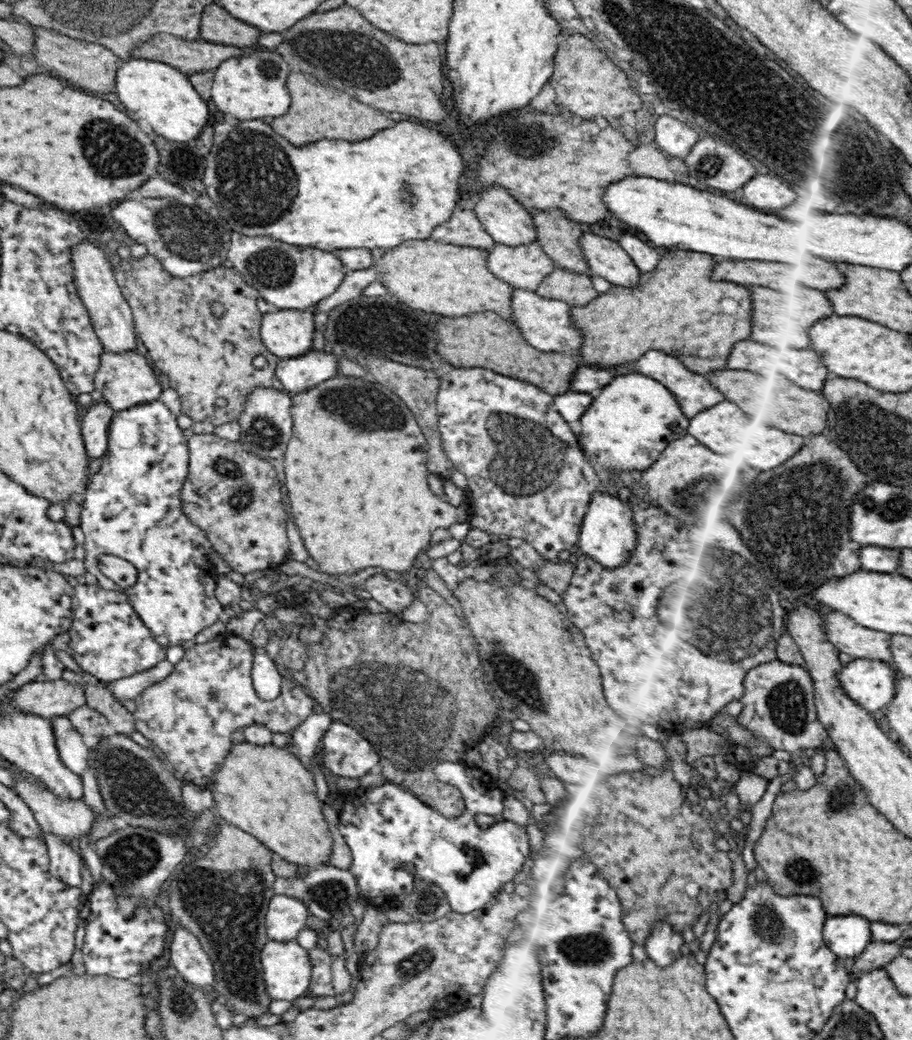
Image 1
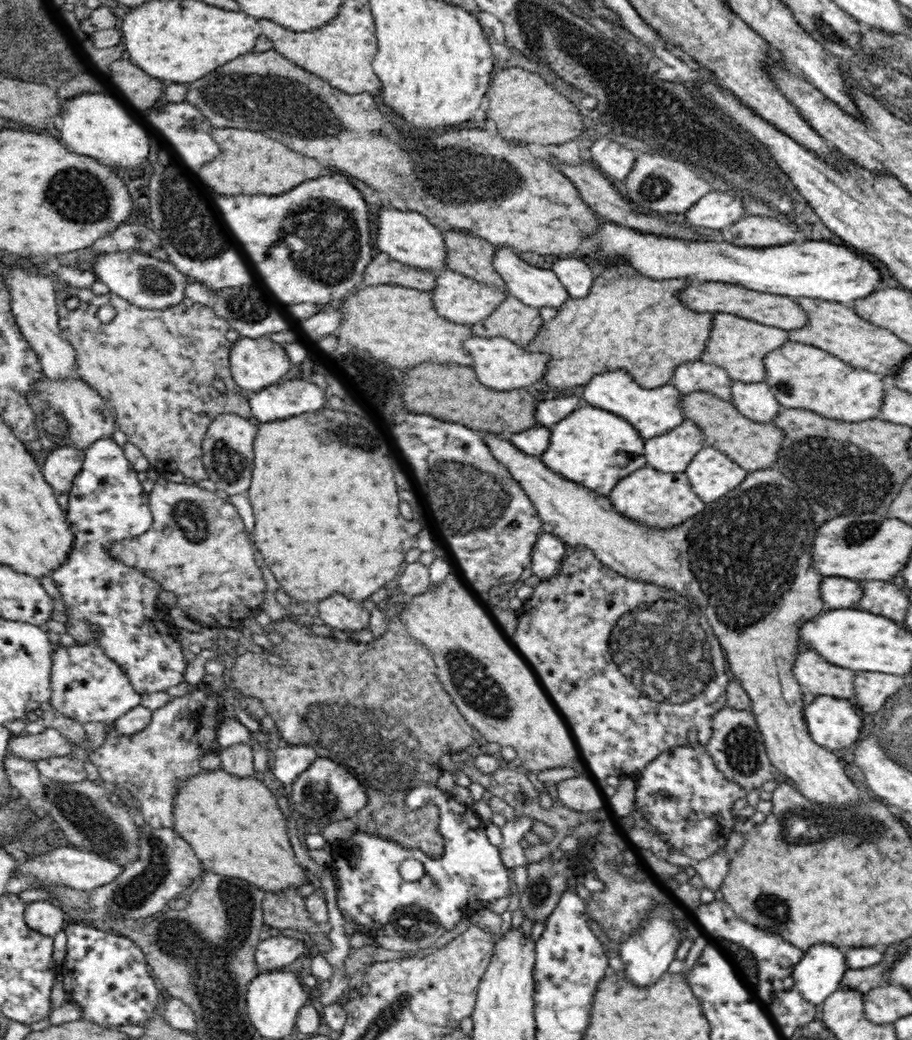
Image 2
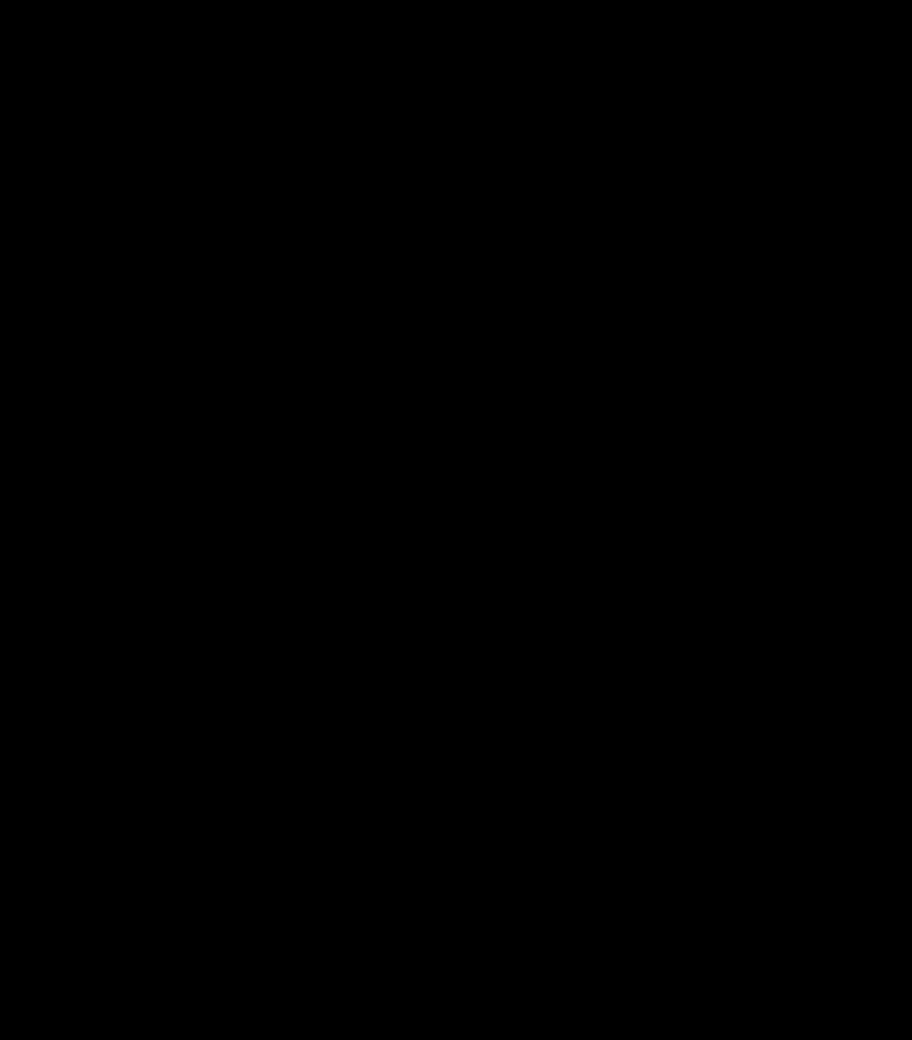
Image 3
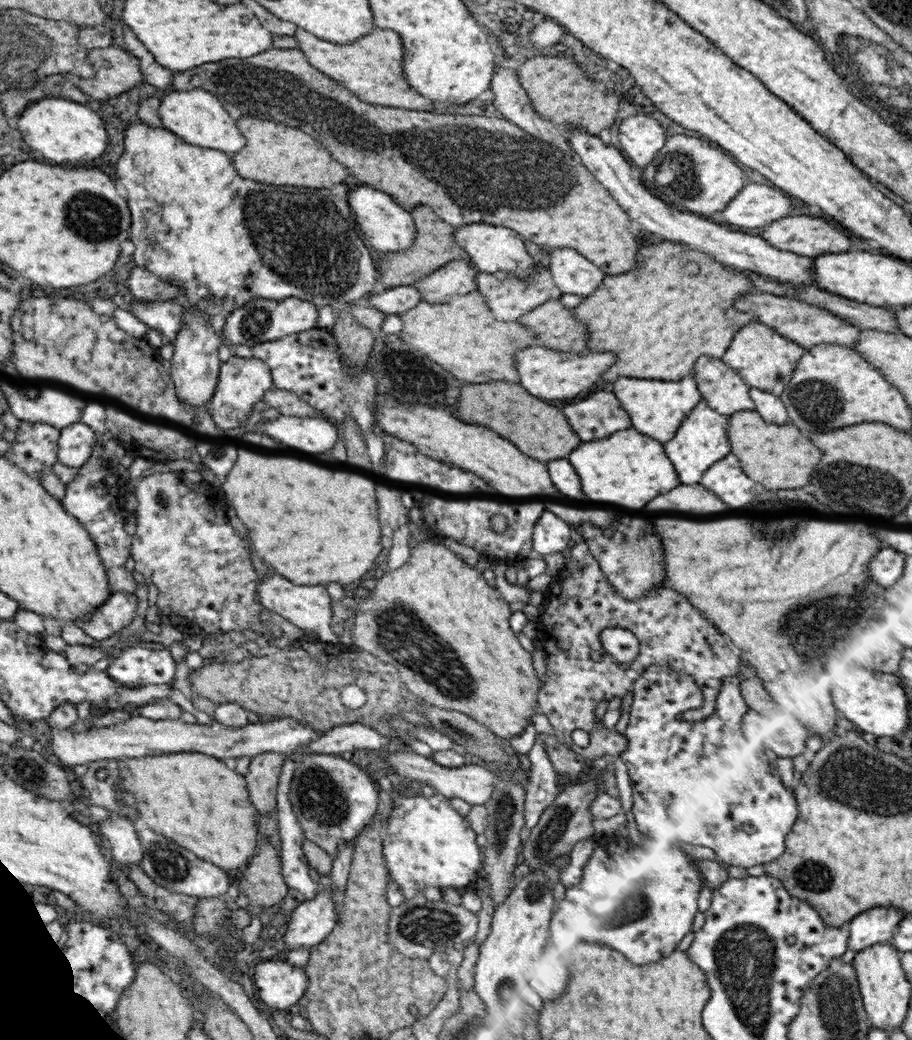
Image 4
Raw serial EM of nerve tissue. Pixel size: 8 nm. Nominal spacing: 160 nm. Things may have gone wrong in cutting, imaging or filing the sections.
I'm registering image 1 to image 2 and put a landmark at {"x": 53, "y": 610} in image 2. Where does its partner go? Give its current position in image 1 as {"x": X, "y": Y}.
{"x": 89, "y": 559}

